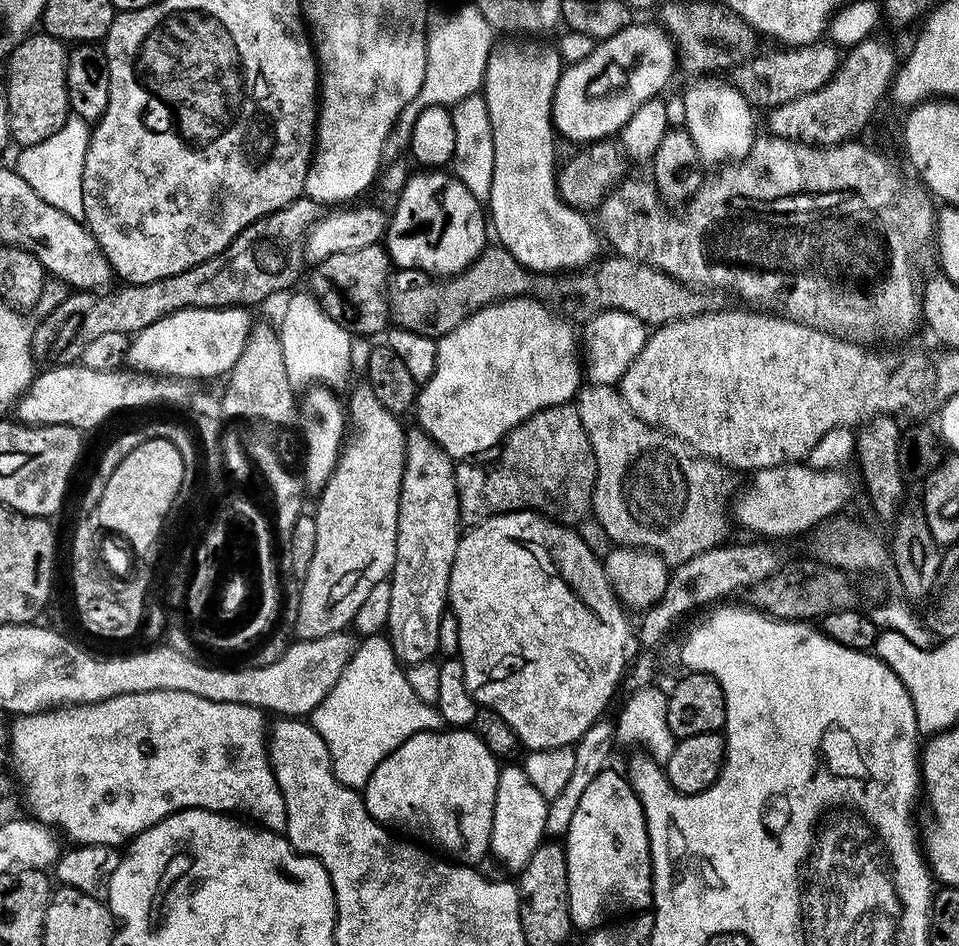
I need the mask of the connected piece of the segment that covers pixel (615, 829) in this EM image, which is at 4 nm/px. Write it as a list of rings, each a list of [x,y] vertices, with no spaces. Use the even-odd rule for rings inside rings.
[[[605,770],[586,786],[586,791],[582,793],[582,798],[578,802],[578,810],[574,810],[574,818],[570,822],[570,830],[566,837],[566,847],[568,850],[568,901],[570,902],[570,918],[573,929],[591,930],[599,928],[605,922],[613,918],[624,918],[629,914],[643,912],[652,908],[652,850],[648,846],[648,823],[644,821],[644,808],[640,805],[640,797],[636,795],[627,775],[620,776],[613,770]]]

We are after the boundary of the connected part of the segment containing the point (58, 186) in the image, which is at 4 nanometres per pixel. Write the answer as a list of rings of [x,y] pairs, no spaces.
[[[69,115],[68,121],[62,126],[62,130],[58,130],[58,134],[50,134],[46,142],[38,142],[29,148],[20,148],[14,161],[15,170],[19,176],[45,202],[79,221],[83,221],[84,218],[82,174],[89,135],[89,121],[79,120],[77,116]]]

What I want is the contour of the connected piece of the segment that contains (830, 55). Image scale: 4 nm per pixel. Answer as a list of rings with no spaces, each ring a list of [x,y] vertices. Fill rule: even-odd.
[[[831,42],[806,44],[803,48],[788,46],[776,51],[780,52],[768,52],[765,56],[753,55],[731,69],[732,87],[739,90],[742,98],[746,98],[746,102],[751,104],[753,109],[771,110],[802,94],[818,90],[827,80],[831,80],[842,59],[841,49]]]

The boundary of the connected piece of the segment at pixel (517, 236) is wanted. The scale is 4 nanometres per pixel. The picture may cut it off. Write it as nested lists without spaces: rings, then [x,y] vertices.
[[[532,42],[521,52],[518,48],[497,43],[488,53],[482,85],[482,100],[489,118],[494,146],[493,181],[488,201],[490,228],[498,238],[497,243],[534,274],[556,272],[572,266],[576,268],[595,261],[600,254],[600,238],[593,223],[591,226],[588,222],[589,217],[565,203],[557,190],[557,137],[552,122],[552,106],[554,90],[563,69],[564,61],[562,62],[559,52],[550,46]]]

